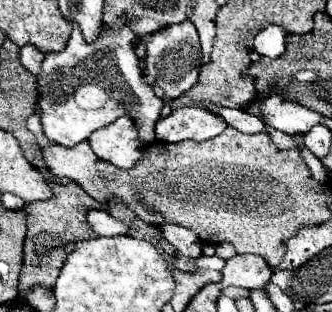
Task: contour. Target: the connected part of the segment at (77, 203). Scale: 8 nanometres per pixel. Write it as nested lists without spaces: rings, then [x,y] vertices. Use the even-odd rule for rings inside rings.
[[[47,180],[53,196],[43,202],[31,202],[25,204],[23,212],[27,214],[27,236],[24,241],[23,270],[19,276],[19,292],[23,288],[31,288],[31,284],[47,284],[49,288],[55,286],[55,280],[69,256],[73,252],[75,242],[87,240],[87,238],[97,238],[97,234],[91,230],[87,222],[87,212],[89,210],[107,210],[107,204],[99,204],[93,200],[83,188],[77,184],[57,184]]]

